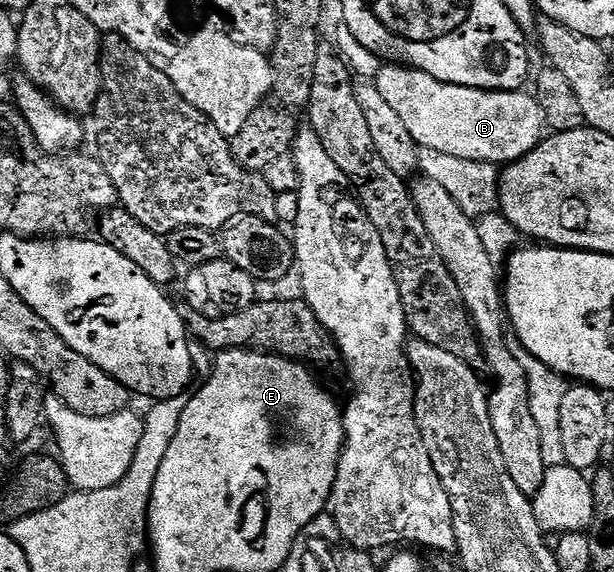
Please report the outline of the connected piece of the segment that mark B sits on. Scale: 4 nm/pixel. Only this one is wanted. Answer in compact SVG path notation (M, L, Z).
M405 64L383 65L376 85L380 96L399 113L400 121L412 132L412 140L419 147L436 148L463 160L493 164L518 162L538 147L547 129L544 112L530 92L477 90L448 84Z

